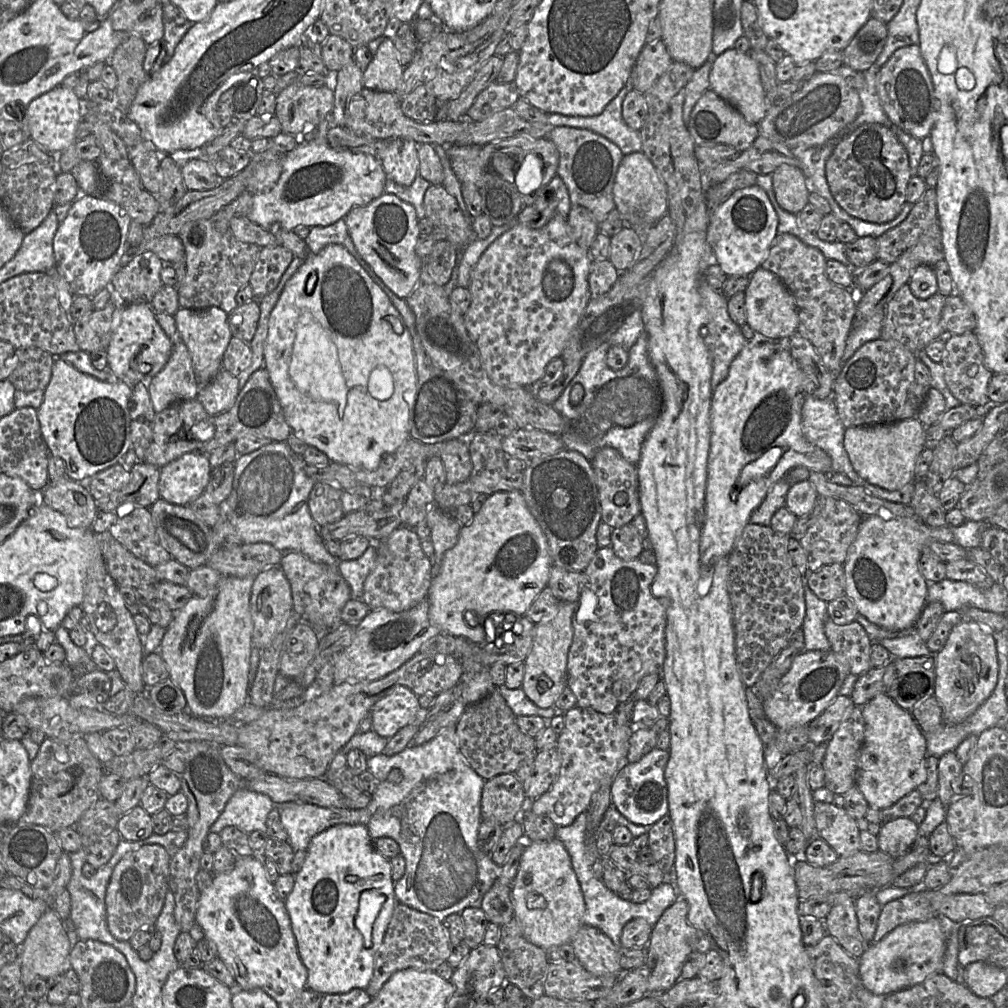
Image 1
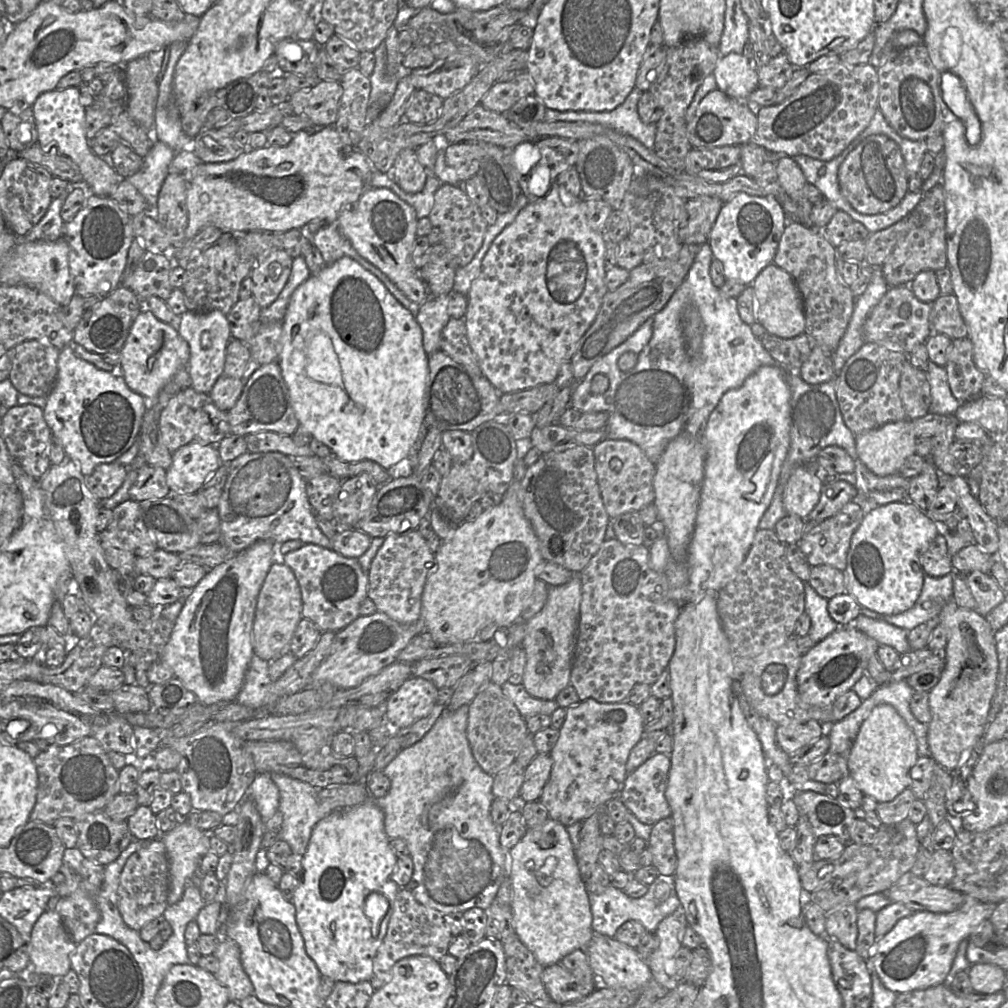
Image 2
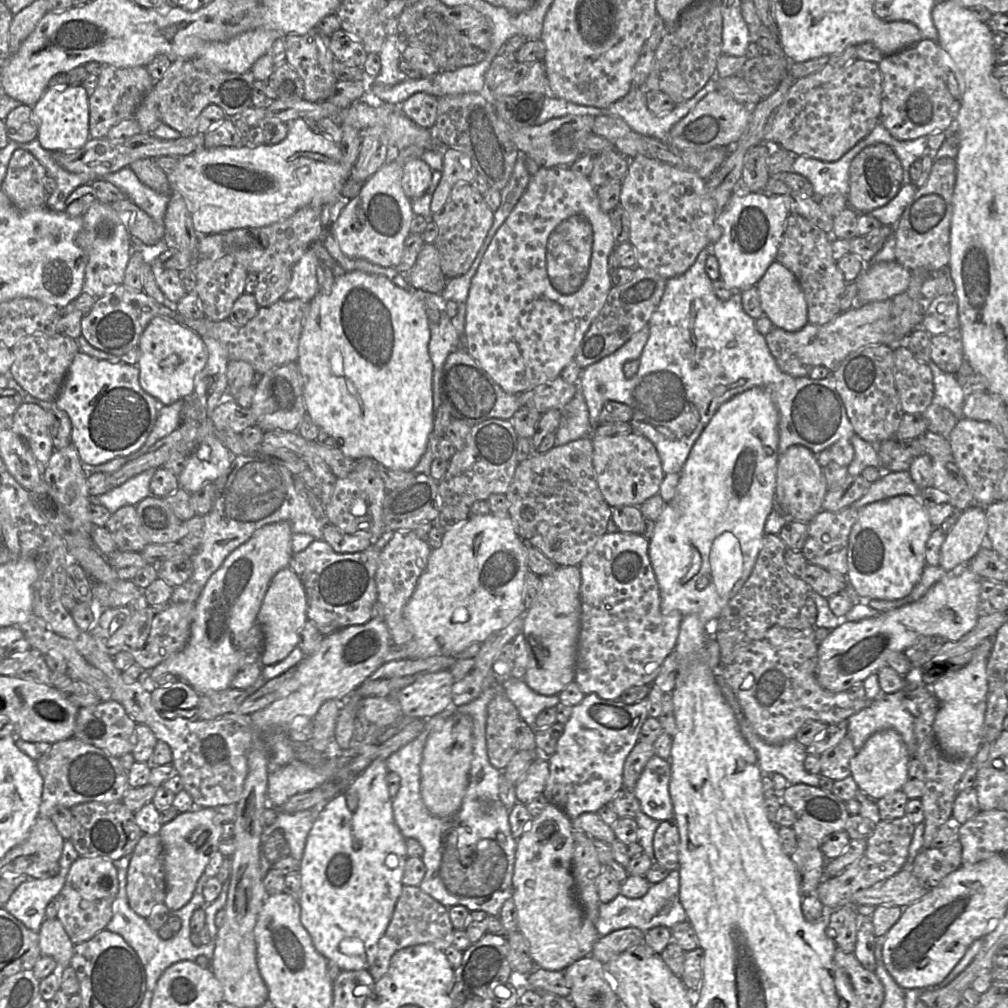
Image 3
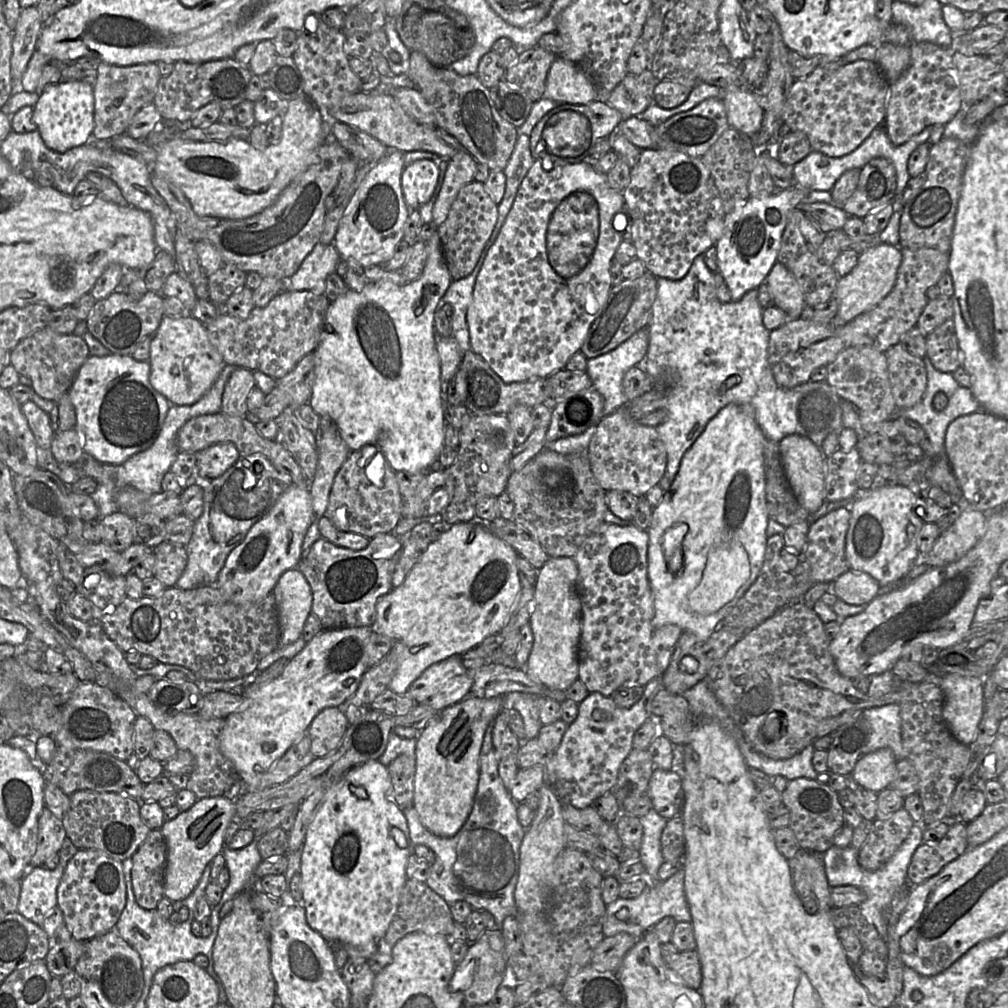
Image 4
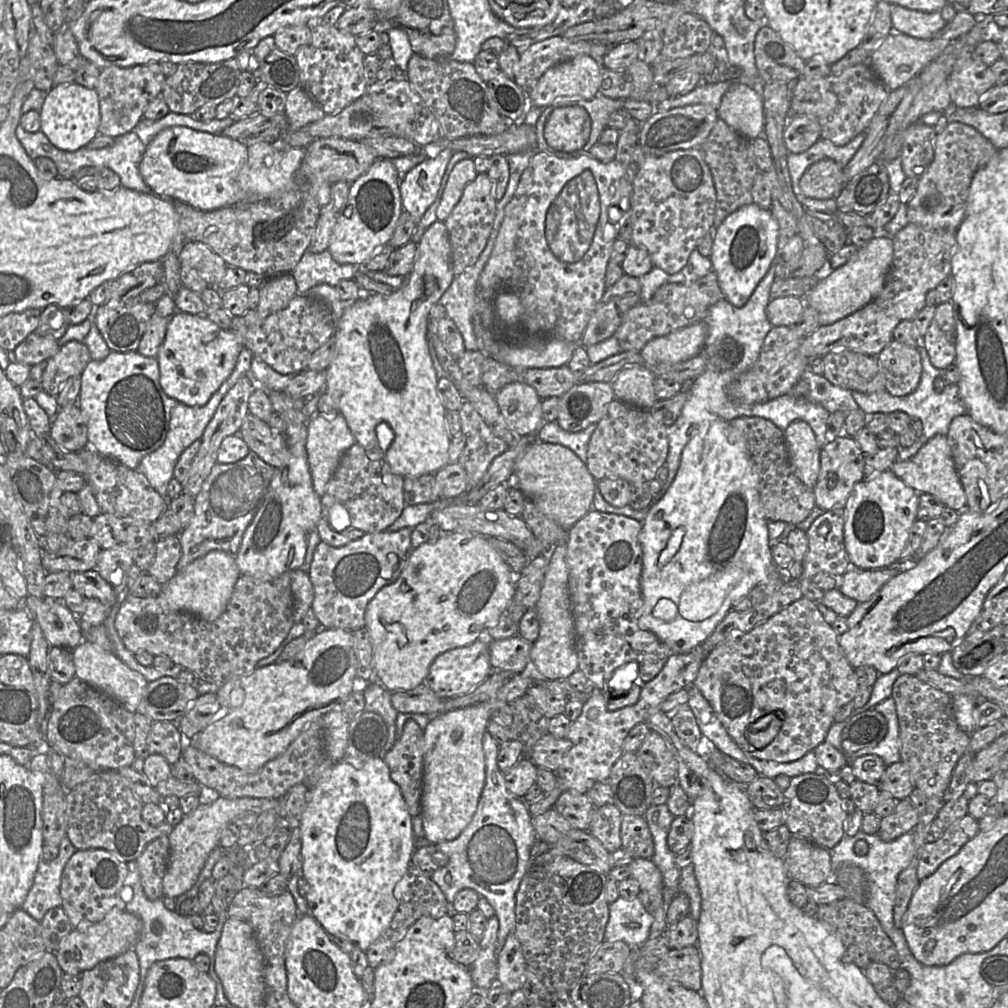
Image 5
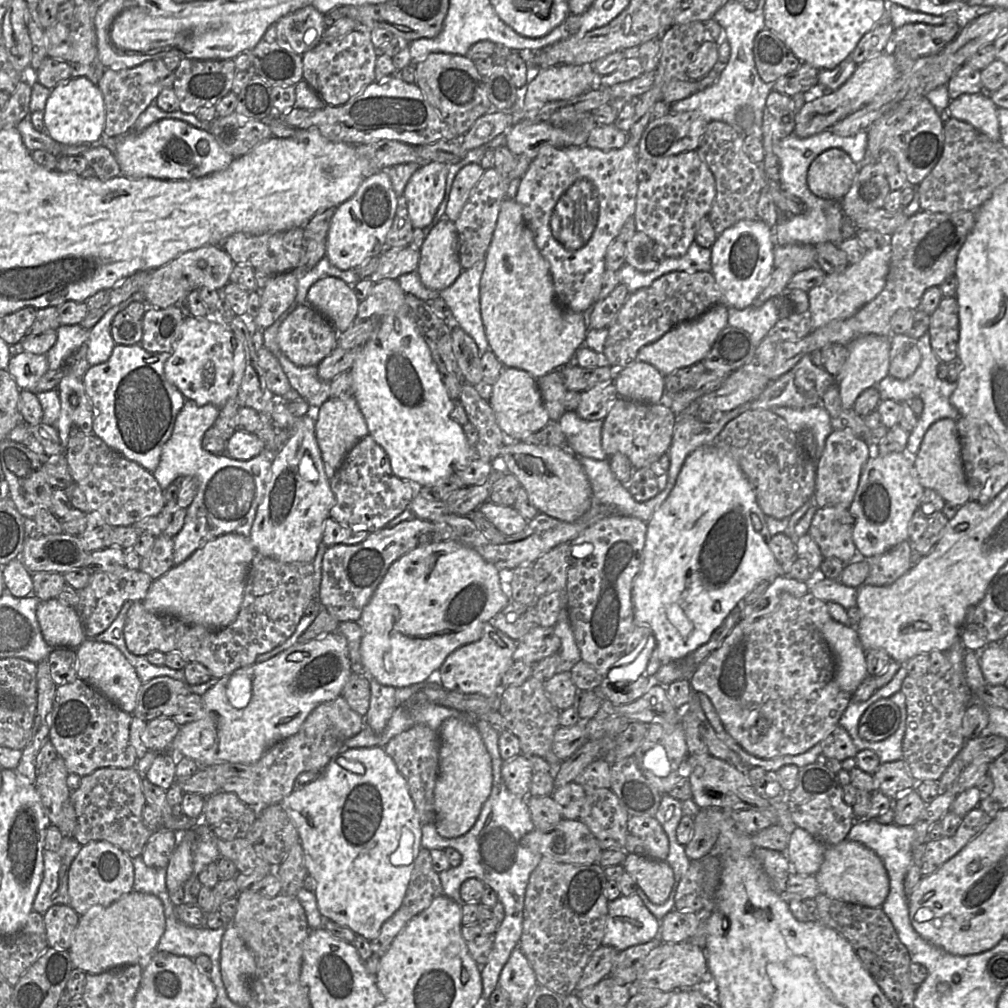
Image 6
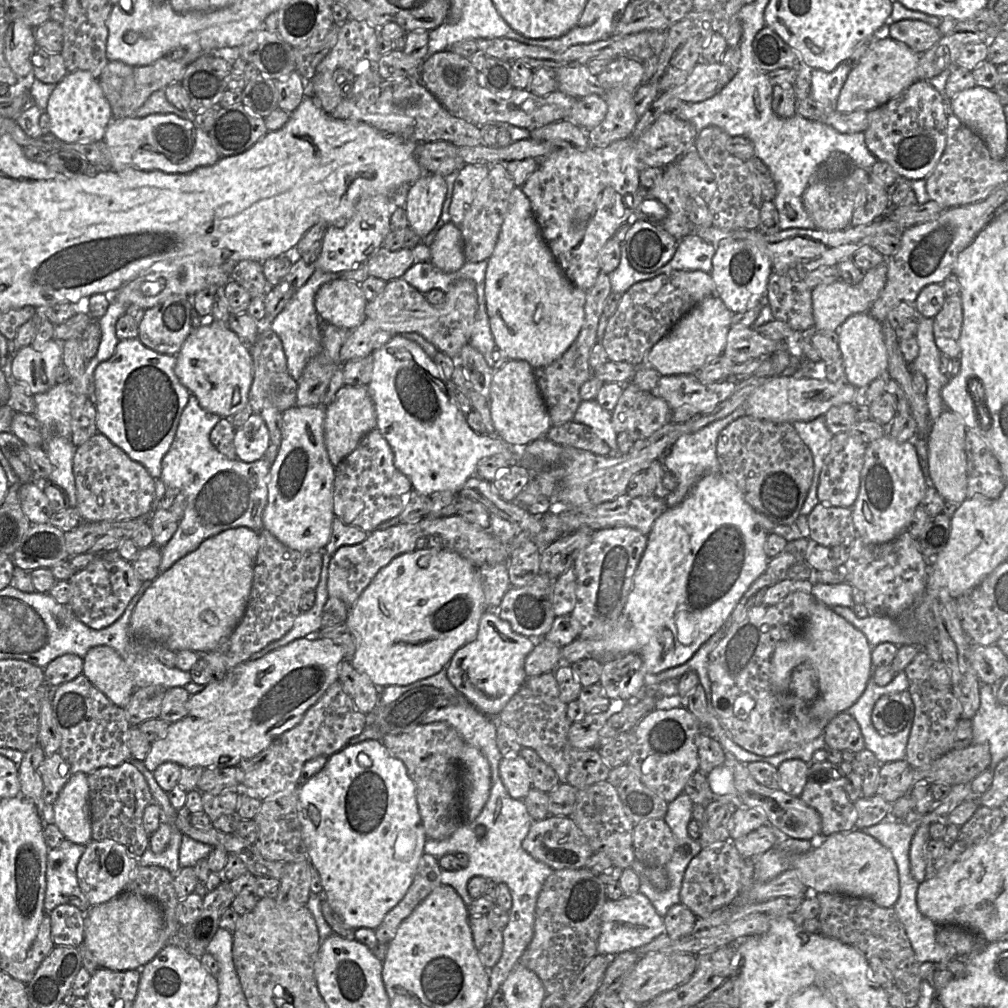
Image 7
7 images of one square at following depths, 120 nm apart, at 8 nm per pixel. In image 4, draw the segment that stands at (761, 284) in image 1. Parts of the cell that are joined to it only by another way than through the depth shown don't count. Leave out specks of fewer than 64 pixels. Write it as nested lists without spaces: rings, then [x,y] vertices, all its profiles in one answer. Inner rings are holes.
[[[776,262],[765,279],[773,305],[782,309],[788,319],[798,319],[806,306],[800,285],[794,275]]]

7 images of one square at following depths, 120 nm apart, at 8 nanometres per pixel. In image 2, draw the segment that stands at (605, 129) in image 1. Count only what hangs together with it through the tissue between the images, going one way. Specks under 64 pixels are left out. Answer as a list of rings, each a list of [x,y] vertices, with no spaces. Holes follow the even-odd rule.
[[[636,87],[625,101],[611,111],[557,111],[546,108],[544,121],[547,122],[589,122],[609,127],[621,134],[631,136],[645,147],[653,149],[656,137],[656,124],[641,121],[637,104],[643,92]]]

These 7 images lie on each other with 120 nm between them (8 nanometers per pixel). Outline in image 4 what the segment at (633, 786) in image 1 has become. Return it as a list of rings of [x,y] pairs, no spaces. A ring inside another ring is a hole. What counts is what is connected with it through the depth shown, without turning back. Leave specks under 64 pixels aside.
[[[655,768],[649,779],[646,795],[654,809],[667,820],[681,813],[684,803],[681,777],[673,770]]]

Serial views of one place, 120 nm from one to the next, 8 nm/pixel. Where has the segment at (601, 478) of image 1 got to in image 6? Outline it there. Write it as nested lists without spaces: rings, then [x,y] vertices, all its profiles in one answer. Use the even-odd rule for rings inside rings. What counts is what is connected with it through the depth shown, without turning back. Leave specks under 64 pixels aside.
[[[618,397],[603,419],[602,449],[608,457],[616,453],[624,454],[634,469],[651,467],[667,453],[676,420],[677,416],[664,403],[650,404]]]

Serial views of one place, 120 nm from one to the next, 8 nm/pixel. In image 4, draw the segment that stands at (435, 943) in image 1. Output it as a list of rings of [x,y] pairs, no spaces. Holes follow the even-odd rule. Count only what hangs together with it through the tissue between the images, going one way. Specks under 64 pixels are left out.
[[[407,879],[401,892],[398,911],[387,929],[384,937],[379,943],[378,950],[368,960],[371,970],[375,975],[380,973],[393,960],[393,949],[396,943],[408,934],[423,932],[427,935],[450,936],[453,930],[454,920],[452,918],[450,905],[426,882],[415,879]]]

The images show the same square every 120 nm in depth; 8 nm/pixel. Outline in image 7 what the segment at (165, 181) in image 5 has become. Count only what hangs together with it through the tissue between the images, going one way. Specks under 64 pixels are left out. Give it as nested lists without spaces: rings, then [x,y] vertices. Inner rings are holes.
[[[150,114],[143,118],[112,119],[103,141],[112,156],[112,170],[135,168],[159,170],[169,174],[184,174],[214,165],[221,158],[209,135],[193,122],[175,114]]]

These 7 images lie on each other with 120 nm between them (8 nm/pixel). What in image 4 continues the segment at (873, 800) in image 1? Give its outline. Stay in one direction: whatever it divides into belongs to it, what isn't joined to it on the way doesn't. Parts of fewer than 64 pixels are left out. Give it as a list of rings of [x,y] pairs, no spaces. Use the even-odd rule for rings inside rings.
[[[884,747],[861,755],[851,774],[859,786],[878,793],[896,778],[896,763],[892,750]]]

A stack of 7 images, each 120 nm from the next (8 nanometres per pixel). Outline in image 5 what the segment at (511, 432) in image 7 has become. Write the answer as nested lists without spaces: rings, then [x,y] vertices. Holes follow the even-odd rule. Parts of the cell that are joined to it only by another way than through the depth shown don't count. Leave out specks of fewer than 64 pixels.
[[[507,384],[494,395],[494,398],[508,428],[519,435],[532,436],[544,423],[542,400],[528,384]]]

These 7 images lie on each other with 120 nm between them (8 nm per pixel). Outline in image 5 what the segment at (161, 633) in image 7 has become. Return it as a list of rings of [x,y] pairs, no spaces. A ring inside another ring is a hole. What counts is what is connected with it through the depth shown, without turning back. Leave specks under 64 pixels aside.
[[[213,550],[177,572],[173,578],[162,585],[161,594],[172,609],[187,612],[211,622],[226,610],[240,575],[235,555]]]

